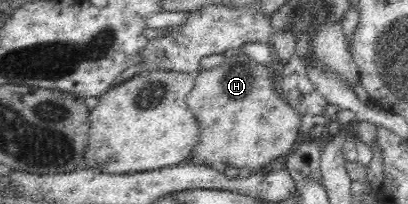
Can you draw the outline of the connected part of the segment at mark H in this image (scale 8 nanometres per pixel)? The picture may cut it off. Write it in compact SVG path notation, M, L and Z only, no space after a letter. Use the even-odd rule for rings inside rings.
M242 51L225 57L215 68L201 70L195 75L195 87L188 93L186 104L199 122L200 136L190 157L203 165L209 165L219 171L225 167L248 167L252 172L259 171L261 165L267 165L275 159L285 157L293 151L295 141L301 136L301 115L295 112L279 92L271 91L269 72L264 64L258 63Z

